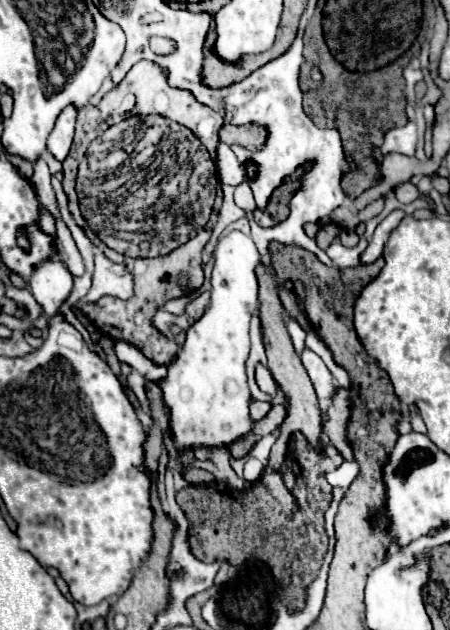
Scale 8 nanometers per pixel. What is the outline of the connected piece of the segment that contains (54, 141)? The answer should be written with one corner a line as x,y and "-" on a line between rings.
68,105
62,109
62,113
56,119
56,125
48,137
48,151
58,159
64,161
70,145
72,145
72,137
74,137
74,125
76,125
76,115
78,109
74,105

